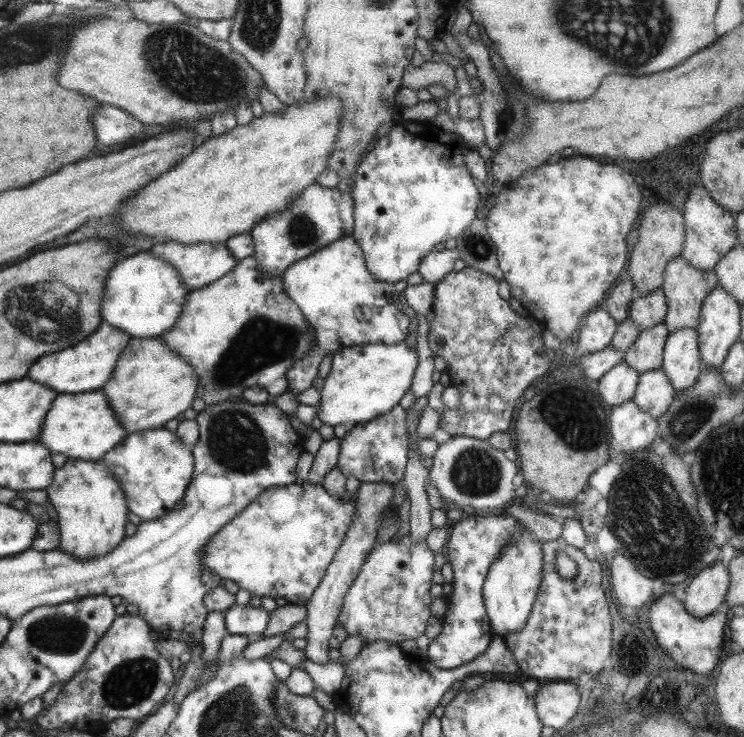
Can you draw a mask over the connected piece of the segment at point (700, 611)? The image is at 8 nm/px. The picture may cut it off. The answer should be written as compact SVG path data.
M717 560L699 572L687 587L686 598L682 602L686 612L698 618L714 614L715 608L725 600L727 586L727 570Z

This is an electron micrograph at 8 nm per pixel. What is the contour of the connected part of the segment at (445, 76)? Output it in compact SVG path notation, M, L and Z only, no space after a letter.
M441 61L424 62L417 67L407 65L403 71L402 85L416 92L425 89L430 84L441 84L441 87L451 94L455 92L455 83L457 80L455 80L454 68Z

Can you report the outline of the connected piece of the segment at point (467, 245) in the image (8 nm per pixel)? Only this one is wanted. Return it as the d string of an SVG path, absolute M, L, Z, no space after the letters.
M480 219L474 220L471 226L456 238L454 248L466 267L479 269L495 279L503 280L503 274L498 268L497 246L490 239L489 230Z

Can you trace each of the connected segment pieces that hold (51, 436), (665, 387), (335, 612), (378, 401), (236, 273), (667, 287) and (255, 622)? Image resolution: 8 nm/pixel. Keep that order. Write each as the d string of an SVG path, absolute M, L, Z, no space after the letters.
M103 390L85 391L79 394L59 394L55 398L55 408L47 412L47 424L43 424L41 444L47 444L51 452L65 454L67 457L101 461L107 451L113 450L126 436L122 422L111 409Z
M660 367L638 375L633 401L643 412L649 412L651 417L657 419L667 411L676 394L670 378Z
M366 482L359 483L356 492L356 507L354 522L351 522L350 530L347 531L346 538L343 539L342 546L335 551L335 558L330 566L326 568L326 574L319 583L317 590L310 596L310 600L304 605L305 620L307 628L305 636L305 649L303 650L305 659L315 664L323 665L330 660L330 649L328 640L332 636L333 628L337 622L337 617L342 609L342 601L346 598L347 591L351 588L351 583L358 578L359 571L363 563L367 560L367 555L374 550L378 536L378 521L383 510L389 506L393 488L389 483Z
M359 344L335 351L331 368L324 378L316 416L327 426L351 423L353 426L377 419L395 408L399 398L409 390L417 366L416 348L401 344Z
M247 256L237 260L233 271L221 279L190 291L178 322L158 338L167 344L167 348L190 362L198 377L198 396L207 406L209 403L241 400L242 392L253 384L264 388L273 398L282 395L289 386L285 372L290 370L291 364L307 355L307 351L311 351L316 337L315 330L303 316L302 310L287 296L281 278L271 274L263 276L258 262L253 256Z
M675 256L666 265L665 278L662 280L662 291L666 296L667 312L664 324L669 332L681 330L681 328L697 328L701 318L701 306L705 298L718 284L718 274L714 270L703 271L695 269L681 256Z
M234 605L222 612L228 634L239 634L253 639L262 633L268 623L268 613L260 606Z

